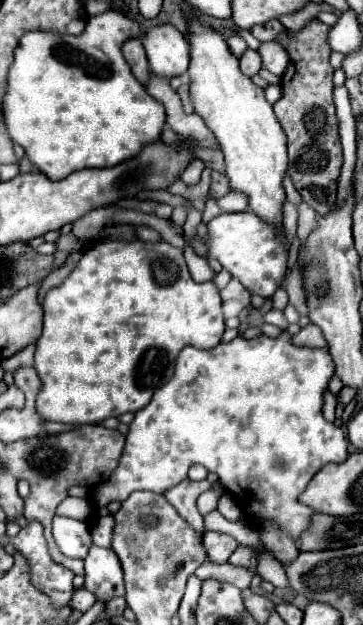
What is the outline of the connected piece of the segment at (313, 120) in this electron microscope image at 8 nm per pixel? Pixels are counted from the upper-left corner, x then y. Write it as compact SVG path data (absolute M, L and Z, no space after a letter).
M311 19L301 31L291 33L291 31L281 31L277 35L277 43L289 53L289 65L285 69L281 78L281 91L283 97L273 105L275 115L287 133L289 139L289 175L303 195L303 201L311 205L319 215L327 215L335 207L337 199L337 177L343 165L343 151L341 151L341 141L339 141L339 121L335 115L335 103L333 103L333 67L329 65L329 55L331 47L327 43L327 33L329 25L321 23L319 19Z

